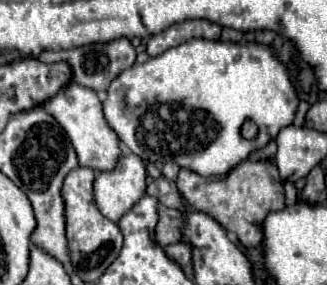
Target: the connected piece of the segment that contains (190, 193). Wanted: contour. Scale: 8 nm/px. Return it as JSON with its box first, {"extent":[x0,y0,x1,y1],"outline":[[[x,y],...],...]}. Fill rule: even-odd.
{"extent":[177,160,285,248],"outline":[[[263,160],[243,162],[223,180],[209,180],[191,170],[181,170],[177,178],[177,188],[189,206],[209,214],[225,230],[235,232],[245,248],[259,246],[263,242],[263,220],[267,218],[267,214],[285,208],[285,190],[277,166],[273,162]]]}

